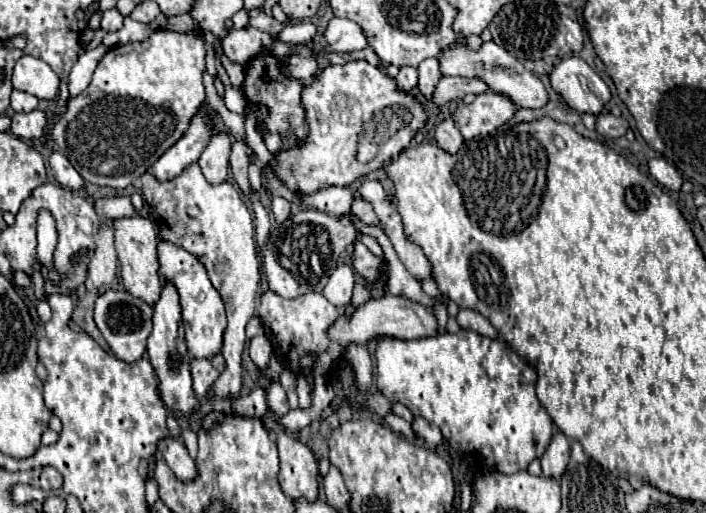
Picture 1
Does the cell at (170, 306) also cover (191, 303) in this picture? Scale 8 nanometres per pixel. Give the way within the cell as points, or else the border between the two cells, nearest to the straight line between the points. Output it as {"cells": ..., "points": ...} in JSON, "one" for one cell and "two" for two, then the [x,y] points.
{"cells":"two","points":[[164,279],[170,280],[178,289],[188,354],[193,359]]}

